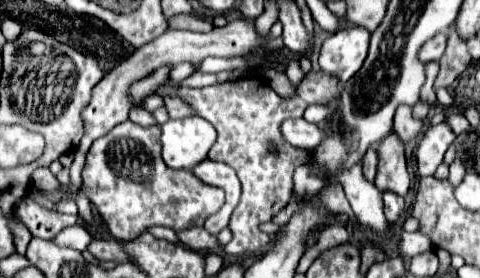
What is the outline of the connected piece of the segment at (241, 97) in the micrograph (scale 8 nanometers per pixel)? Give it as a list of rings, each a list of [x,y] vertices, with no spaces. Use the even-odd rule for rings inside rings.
[[[308,72],[298,86],[296,98],[292,100],[280,98],[270,88],[270,84],[258,78],[242,78],[238,82],[226,82],[206,88],[178,88],[176,96],[198,116],[206,118],[218,132],[216,144],[210,148],[208,158],[232,166],[242,182],[242,198],[230,218],[232,240],[224,246],[224,252],[228,256],[250,256],[272,244],[272,238],[260,230],[260,224],[272,220],[290,204],[294,194],[292,174],[296,166],[312,162],[310,150],[286,144],[280,134],[280,124],[288,118],[300,118],[308,104],[328,102],[334,92],[338,92],[338,80],[324,72]],[[268,142],[278,144],[278,156],[268,152]]]

